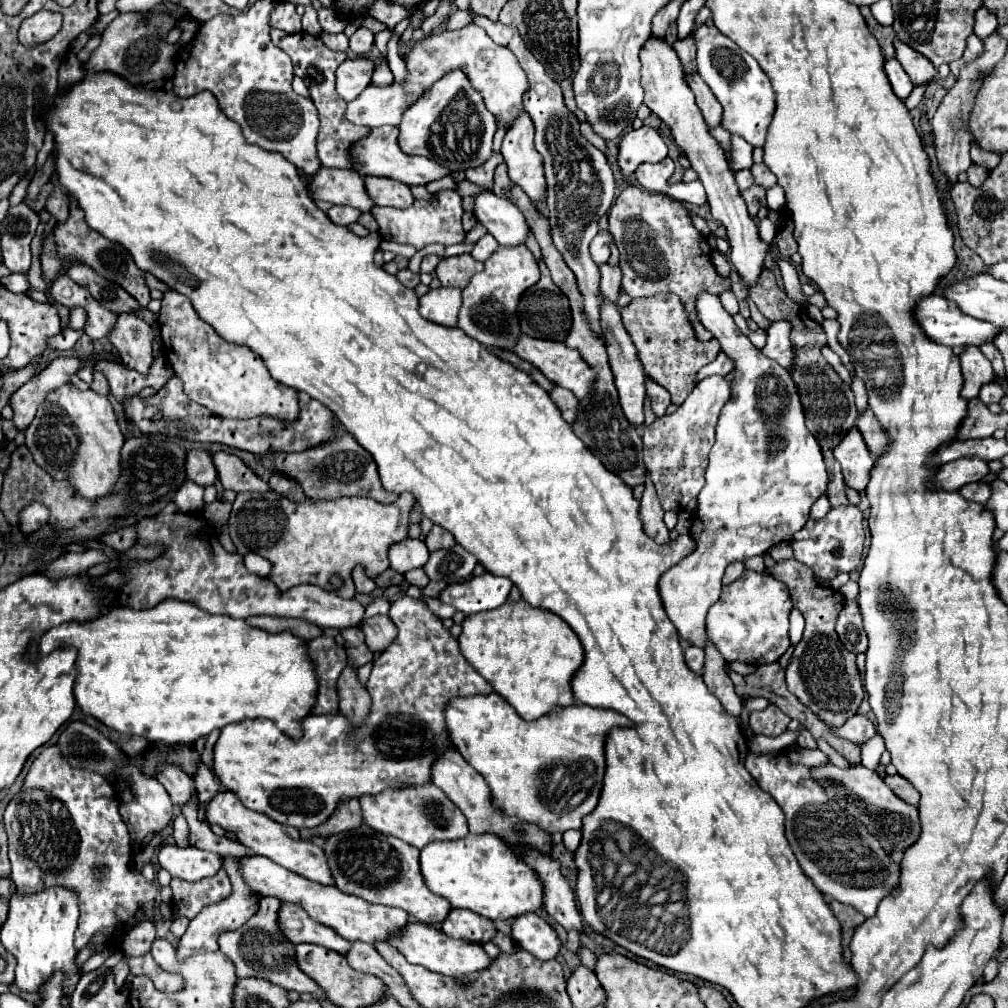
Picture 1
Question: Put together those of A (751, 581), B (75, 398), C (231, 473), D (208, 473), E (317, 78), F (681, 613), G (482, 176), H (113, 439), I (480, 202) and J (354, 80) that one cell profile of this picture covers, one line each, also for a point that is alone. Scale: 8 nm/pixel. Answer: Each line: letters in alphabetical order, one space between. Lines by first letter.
A
B H
C
D
E
F
G
I
J

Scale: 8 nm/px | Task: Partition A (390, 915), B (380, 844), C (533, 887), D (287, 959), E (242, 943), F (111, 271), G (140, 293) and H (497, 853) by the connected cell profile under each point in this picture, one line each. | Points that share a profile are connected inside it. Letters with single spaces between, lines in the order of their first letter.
A
B
C H
D E
F G

